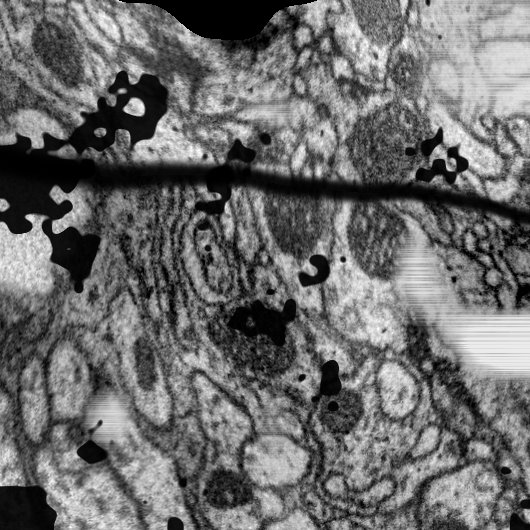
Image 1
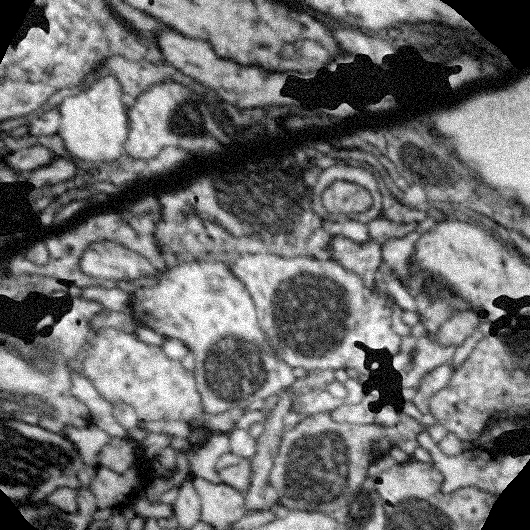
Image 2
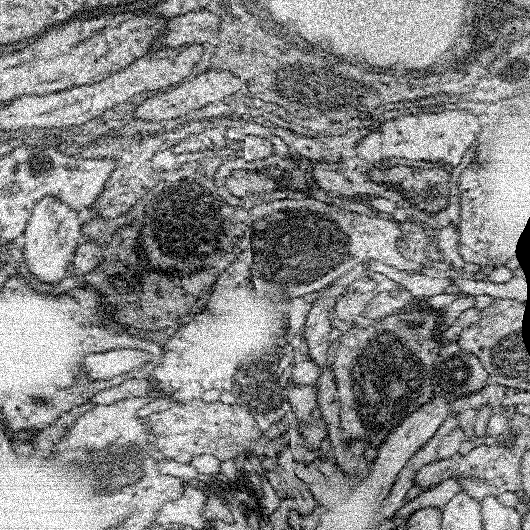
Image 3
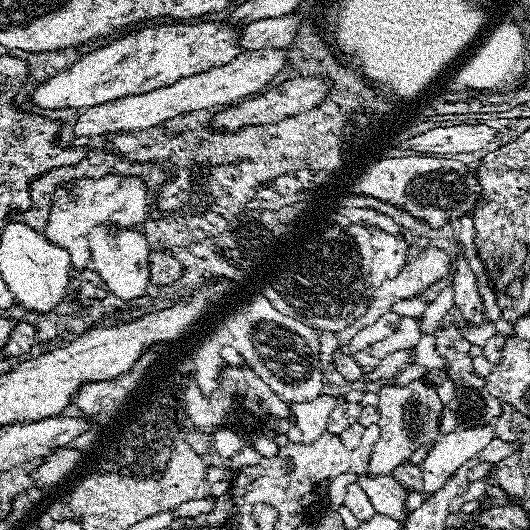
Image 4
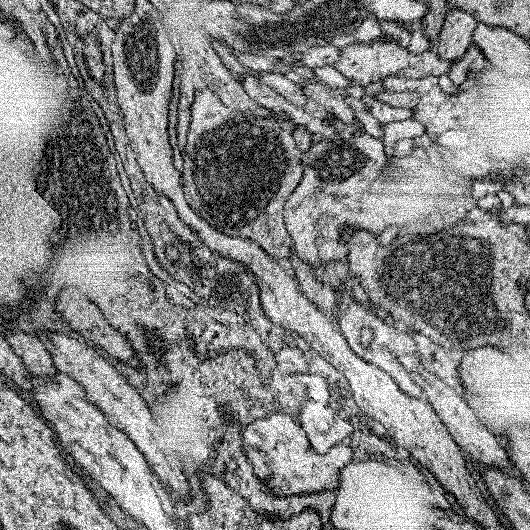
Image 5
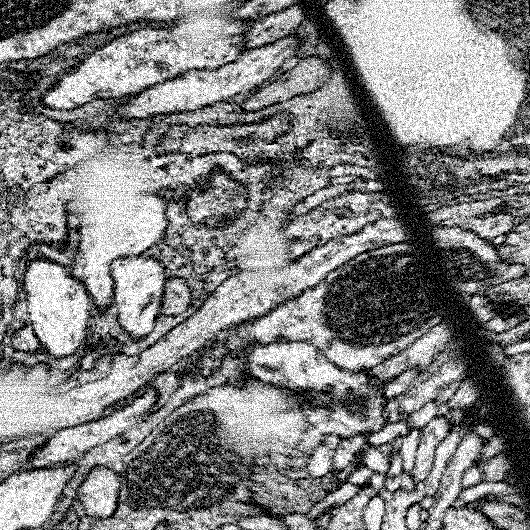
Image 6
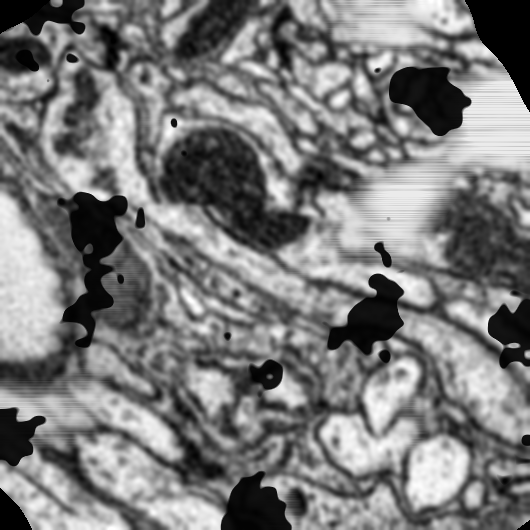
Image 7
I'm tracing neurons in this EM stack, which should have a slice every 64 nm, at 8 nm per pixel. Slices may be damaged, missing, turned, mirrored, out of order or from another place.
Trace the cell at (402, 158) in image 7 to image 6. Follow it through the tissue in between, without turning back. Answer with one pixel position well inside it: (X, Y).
(361, 476)

